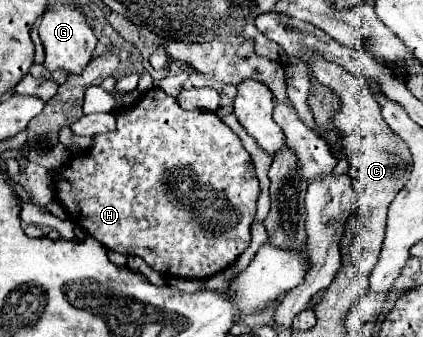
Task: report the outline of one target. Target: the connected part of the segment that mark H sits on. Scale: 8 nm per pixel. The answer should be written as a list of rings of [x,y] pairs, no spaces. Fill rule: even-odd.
[[[152,88],[144,92],[136,104],[126,106],[116,114],[118,128],[114,132],[106,134],[96,134],[94,144],[90,150],[80,152],[72,156],[62,168],[54,172],[54,196],[56,200],[66,208],[70,214],[72,222],[80,228],[84,228],[92,238],[96,238],[104,248],[116,250],[120,254],[136,254],[146,260],[146,264],[166,276],[176,276],[176,278],[206,278],[212,274],[218,274],[226,270],[236,258],[250,246],[250,224],[254,222],[256,216],[256,200],[260,196],[260,184],[256,178],[256,170],[252,164],[250,154],[244,150],[240,138],[214,114],[214,112],[204,112],[204,110],[182,110],[178,100],[174,96],[168,96],[160,88]]]

